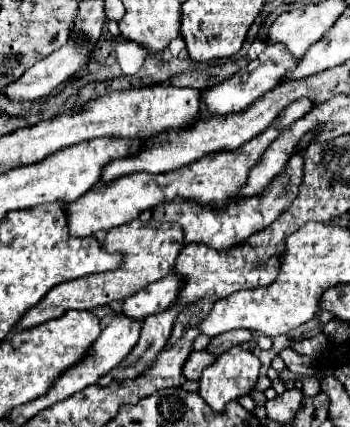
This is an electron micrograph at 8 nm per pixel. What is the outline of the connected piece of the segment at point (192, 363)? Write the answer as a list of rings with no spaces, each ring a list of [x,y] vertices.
[[[193,351],[191,357],[187,359],[187,363],[183,365],[183,375],[185,379],[197,381],[201,377],[201,371],[205,367],[209,367],[215,361],[215,357],[211,357],[211,353],[203,353],[203,351]]]

